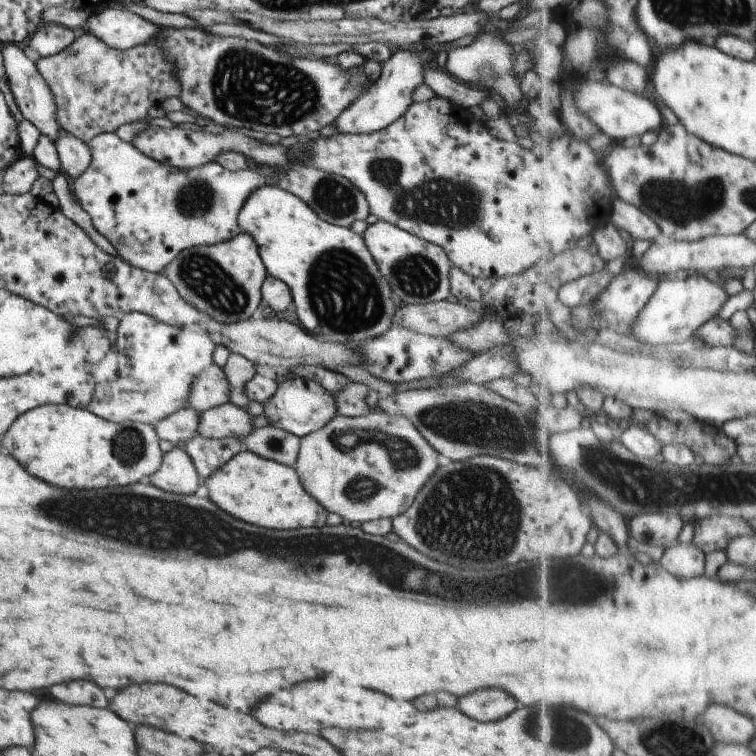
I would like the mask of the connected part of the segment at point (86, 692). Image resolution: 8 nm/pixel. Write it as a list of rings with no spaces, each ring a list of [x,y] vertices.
[[[89,680],[61,682],[57,686],[51,686],[49,692],[55,700],[65,702],[65,704],[87,704],[87,706],[107,708],[107,696],[103,694],[101,688],[97,688]]]

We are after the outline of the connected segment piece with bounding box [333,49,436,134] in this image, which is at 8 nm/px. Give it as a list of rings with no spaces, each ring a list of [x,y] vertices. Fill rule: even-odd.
[[[397,49],[391,53],[389,58],[380,64],[380,73],[373,86],[367,89],[361,97],[356,98],[334,120],[333,124],[337,126],[337,133],[372,133],[397,120],[414,103],[411,94],[417,86],[423,84],[425,67],[433,59],[433,56],[436,56],[436,53],[431,49],[414,52]]]

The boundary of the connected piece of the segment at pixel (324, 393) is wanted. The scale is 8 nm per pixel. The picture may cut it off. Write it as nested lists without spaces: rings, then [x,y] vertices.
[[[301,377],[289,378],[279,383],[273,396],[263,405],[263,414],[271,422],[270,426],[286,430],[297,438],[321,428],[336,415],[334,396],[313,379]]]

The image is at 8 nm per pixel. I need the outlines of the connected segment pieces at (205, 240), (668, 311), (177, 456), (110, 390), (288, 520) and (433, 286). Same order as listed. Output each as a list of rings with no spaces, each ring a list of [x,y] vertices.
[[[118,132],[101,133],[90,139],[91,160],[89,166],[73,180],[73,198],[86,212],[93,228],[116,248],[119,258],[147,272],[161,273],[162,268],[182,250],[232,239],[241,232],[236,214],[244,198],[258,186],[277,185],[284,178],[280,170],[268,177],[248,168],[230,171],[219,163],[182,171],[145,156],[133,145],[123,142]]]
[[[696,274],[684,280],[663,279],[649,304],[642,310],[630,334],[655,346],[685,343],[685,340],[689,340],[707,321],[717,317],[729,296],[730,294],[727,294],[711,275]]]
[[[182,445],[173,446],[171,450],[162,453],[159,468],[149,475],[149,482],[153,486],[178,495],[193,495],[197,479],[192,458],[183,450]]]
[[[140,312],[125,313],[118,319],[116,329],[114,348],[117,354],[116,378],[95,384],[87,410],[111,422],[137,421],[154,425],[188,404],[194,378],[213,364],[211,361],[213,348],[215,348],[214,340],[203,329],[168,325]]]
[[[245,448],[204,478],[204,485],[207,498],[217,508],[261,528],[289,530],[299,526],[323,526],[328,513],[303,490],[294,468],[267,460]]]
[[[379,219],[367,225],[363,239],[375,266],[398,303],[434,303],[449,296],[448,272],[451,264],[439,245],[424,241],[388,220]]]

